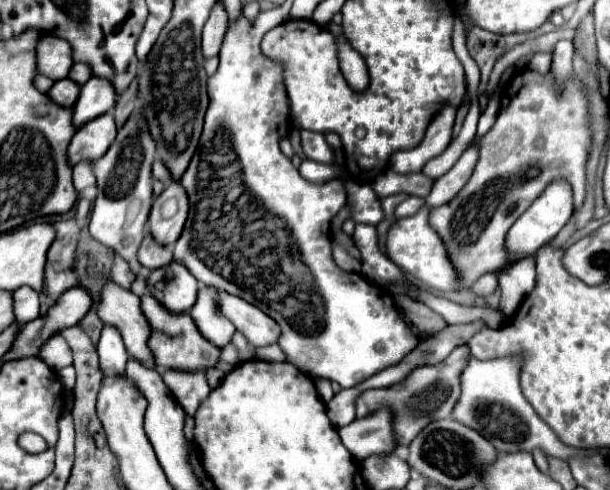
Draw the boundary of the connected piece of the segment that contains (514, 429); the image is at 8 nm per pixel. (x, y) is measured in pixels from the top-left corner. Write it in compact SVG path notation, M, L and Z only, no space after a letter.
M470 358L466 370L460 376L462 394L460 394L458 404L454 406L452 418L456 418L458 422L464 422L476 432L482 432L482 436L488 442L492 442L500 454L518 452L518 450L532 452L534 448L540 448L544 450L544 454L556 456L562 460L574 454L594 454L592 450L590 452L572 450L570 446L564 446L556 438L550 426L542 422L542 418L534 412L534 408L522 396L520 384L518 384L518 372L520 372L518 358L502 358L502 360L488 360L488 362Z

